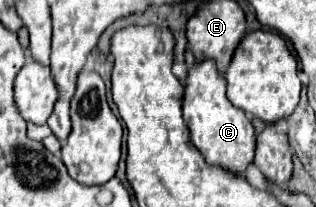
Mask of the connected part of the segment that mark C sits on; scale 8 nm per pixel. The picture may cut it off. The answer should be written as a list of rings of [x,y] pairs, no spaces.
[[[206,58],[192,62],[192,66],[188,68],[188,74],[184,78],[182,112],[190,128],[190,138],[194,146],[204,154],[208,164],[220,164],[232,172],[244,174],[254,156],[254,128],[244,118],[244,112],[226,98],[226,82],[218,72],[214,60]]]

